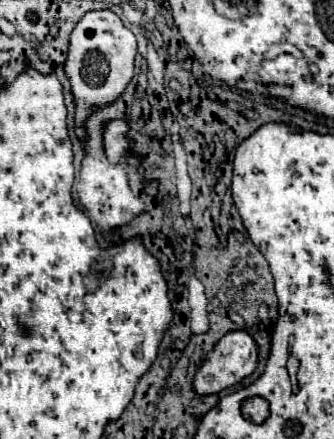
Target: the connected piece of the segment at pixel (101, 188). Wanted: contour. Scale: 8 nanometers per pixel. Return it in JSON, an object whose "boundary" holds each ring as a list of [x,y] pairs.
{"boundary":[[[87,157],[83,161],[81,177],[79,177],[79,183],[77,183],[77,193],[79,193],[81,203],[89,211],[91,219],[103,231],[109,231],[111,227],[121,227],[121,225],[129,223],[135,215],[145,211],[145,203],[131,195],[129,185],[127,185],[127,177],[121,171],[121,167],[113,167],[113,165],[107,165],[103,161],[95,161],[91,157]]]}

